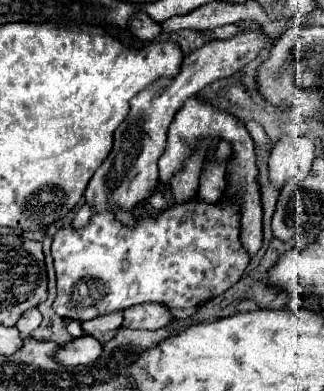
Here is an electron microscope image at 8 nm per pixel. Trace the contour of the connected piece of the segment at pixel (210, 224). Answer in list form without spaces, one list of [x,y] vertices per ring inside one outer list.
[[[198,196],[186,202],[172,202],[168,210],[158,216],[138,218],[134,226],[124,226],[112,212],[94,214],[78,230],[72,224],[64,224],[54,236],[52,258],[58,286],[58,298],[52,308],[58,316],[78,322],[126,310],[142,302],[162,304],[174,318],[186,320],[196,314],[198,306],[234,286],[250,262],[250,254],[240,244],[240,206],[236,198],[222,198],[222,202],[210,204]]]

